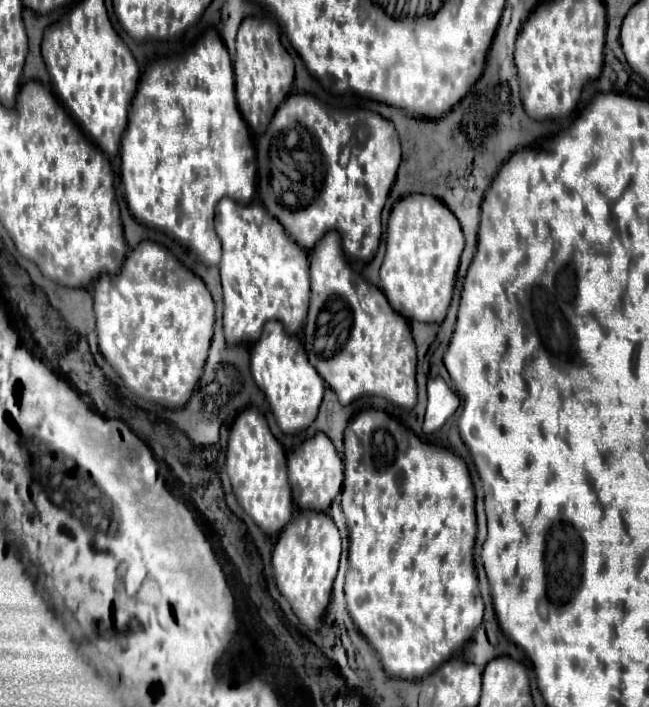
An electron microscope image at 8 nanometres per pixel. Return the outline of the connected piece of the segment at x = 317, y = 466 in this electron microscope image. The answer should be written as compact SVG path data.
M316 433L314 437L306 439L300 447L296 447L292 451L292 455L288 457L288 479L292 483L294 503L300 509L326 511L330 507L330 503L342 489L344 469L342 469L342 459L336 453L336 449L326 433Z

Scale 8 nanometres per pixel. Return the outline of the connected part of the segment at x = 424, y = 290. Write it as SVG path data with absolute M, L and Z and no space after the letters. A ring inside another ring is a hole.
M408 195L400 199L386 227L386 255L380 267L380 287L394 311L424 323L442 323L452 301L454 279L464 249L458 219L436 197Z

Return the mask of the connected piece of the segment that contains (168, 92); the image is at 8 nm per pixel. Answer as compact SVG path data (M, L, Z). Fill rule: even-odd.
M208 29L184 57L158 61L140 77L130 105L128 127L120 145L122 185L132 215L148 227L162 227L178 235L206 265L218 265L222 247L214 231L216 203L230 195L239 203L252 201L256 179L256 153L250 131L236 107L232 61L216 29Z

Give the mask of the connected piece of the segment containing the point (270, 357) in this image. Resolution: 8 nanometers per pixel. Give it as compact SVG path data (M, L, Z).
M276 319L264 325L260 339L252 345L250 371L256 385L264 391L278 427L284 433L302 431L316 419L326 387L324 379L320 379L320 375L316 375L316 369L308 363L300 339L296 335L288 335L284 331L284 325L276 323Z

